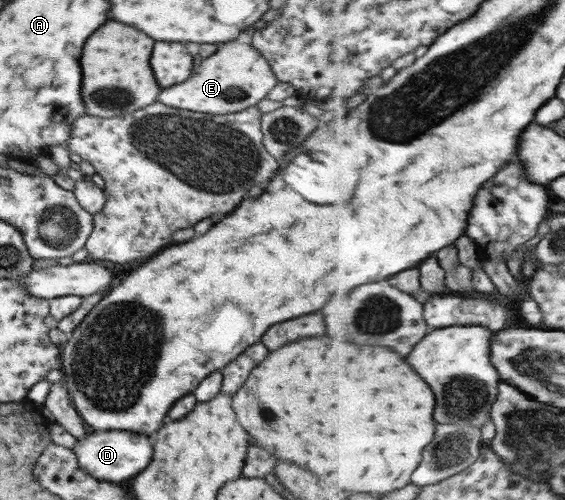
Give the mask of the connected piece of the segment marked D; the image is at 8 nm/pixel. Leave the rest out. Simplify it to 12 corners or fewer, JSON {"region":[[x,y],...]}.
{"region":[[89,431],[72,451],[98,481],[131,480],[150,464],[148,437]]}

